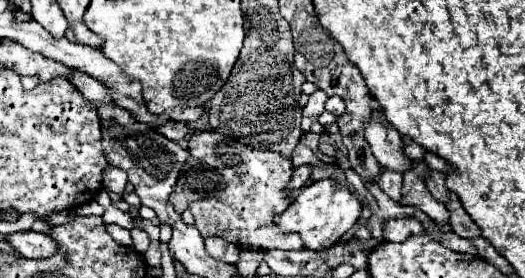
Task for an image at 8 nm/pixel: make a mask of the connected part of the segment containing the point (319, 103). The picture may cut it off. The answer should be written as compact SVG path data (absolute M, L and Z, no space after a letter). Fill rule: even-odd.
M320 89L310 95L308 105L302 109L302 131L308 131L310 125L318 119L318 115L324 111L324 101L326 99L328 99L328 95L324 95Z

